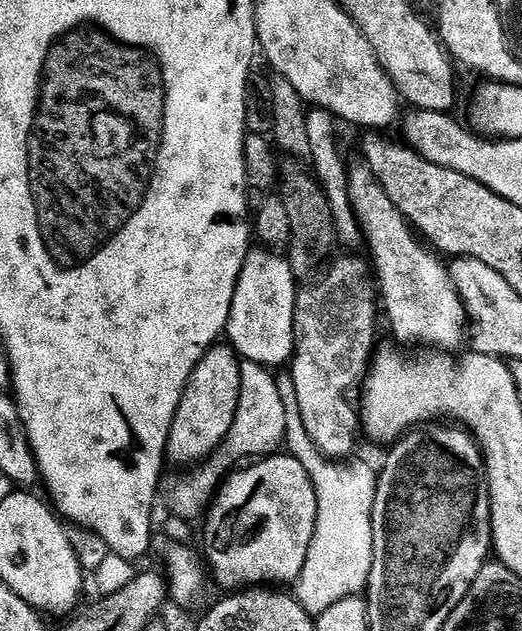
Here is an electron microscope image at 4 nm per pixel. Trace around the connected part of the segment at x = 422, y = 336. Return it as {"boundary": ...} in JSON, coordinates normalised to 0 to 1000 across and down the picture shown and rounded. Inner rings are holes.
{"boundary":[[[684,258],[684,265],[667,265],[669,315],[695,384],[705,385],[713,403],[709,417],[724,444],[732,493],[743,498],[753,528],[774,544],[822,544],[828,553],[866,553],[858,550],[891,542],[889,479],[866,448],[860,425],[852,418],[849,423],[845,412],[799,377],[774,339],[739,312],[739,300],[732,300],[705,260]]]}

